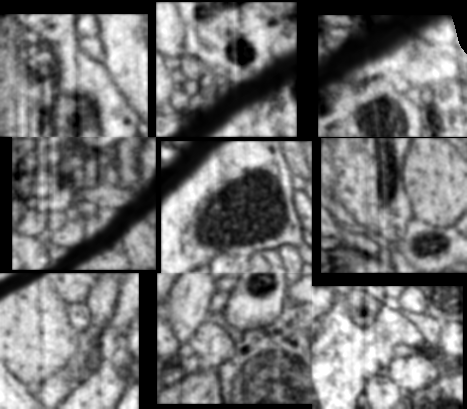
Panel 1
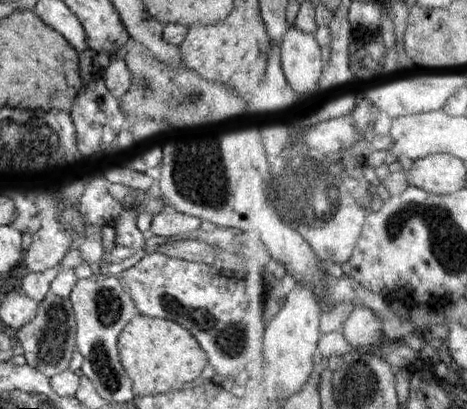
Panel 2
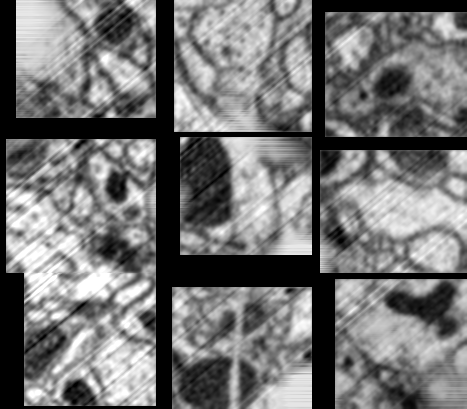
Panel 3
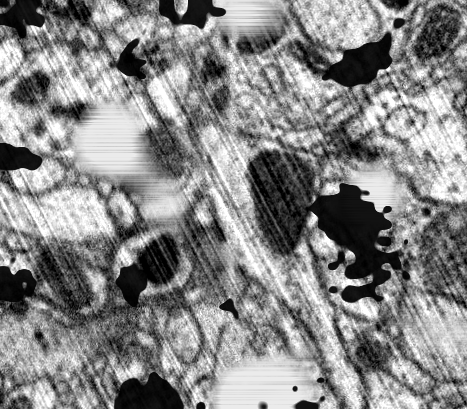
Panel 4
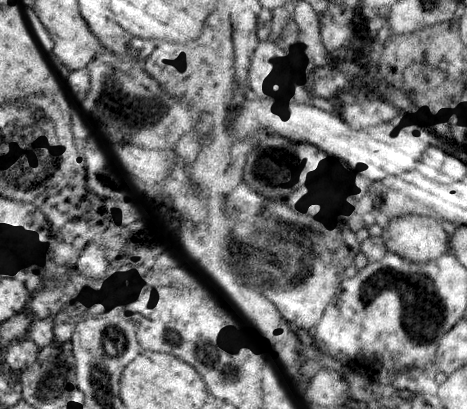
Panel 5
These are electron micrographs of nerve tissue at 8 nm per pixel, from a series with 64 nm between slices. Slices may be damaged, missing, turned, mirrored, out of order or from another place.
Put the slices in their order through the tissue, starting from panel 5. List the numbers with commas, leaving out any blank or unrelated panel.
5, 2, 1, 4, 3

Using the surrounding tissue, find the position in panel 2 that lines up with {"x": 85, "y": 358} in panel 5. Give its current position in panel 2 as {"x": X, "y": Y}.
{"x": 85, "y": 320}

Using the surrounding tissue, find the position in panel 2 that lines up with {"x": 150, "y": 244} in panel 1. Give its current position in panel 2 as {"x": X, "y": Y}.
{"x": 211, "y": 107}

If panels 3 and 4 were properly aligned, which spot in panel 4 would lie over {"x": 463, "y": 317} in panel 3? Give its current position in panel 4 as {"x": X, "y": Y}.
{"x": 15, "y": 99}

